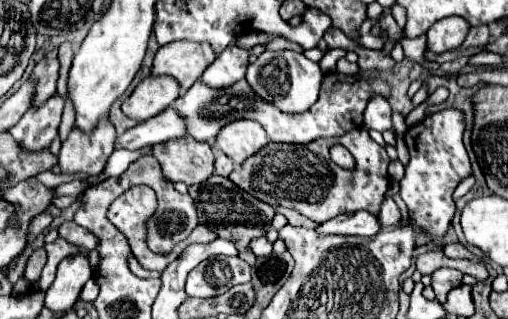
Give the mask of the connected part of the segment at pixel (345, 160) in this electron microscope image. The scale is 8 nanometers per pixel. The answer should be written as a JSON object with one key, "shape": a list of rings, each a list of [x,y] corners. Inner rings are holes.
{"shape":[[[341,144],[331,146],[331,158],[333,158],[333,162],[335,162],[337,166],[341,166],[341,168],[349,168],[349,164],[351,164],[351,166],[355,164],[355,162],[353,162],[353,156],[349,154],[349,150],[347,150],[345,146],[341,146]]]}

